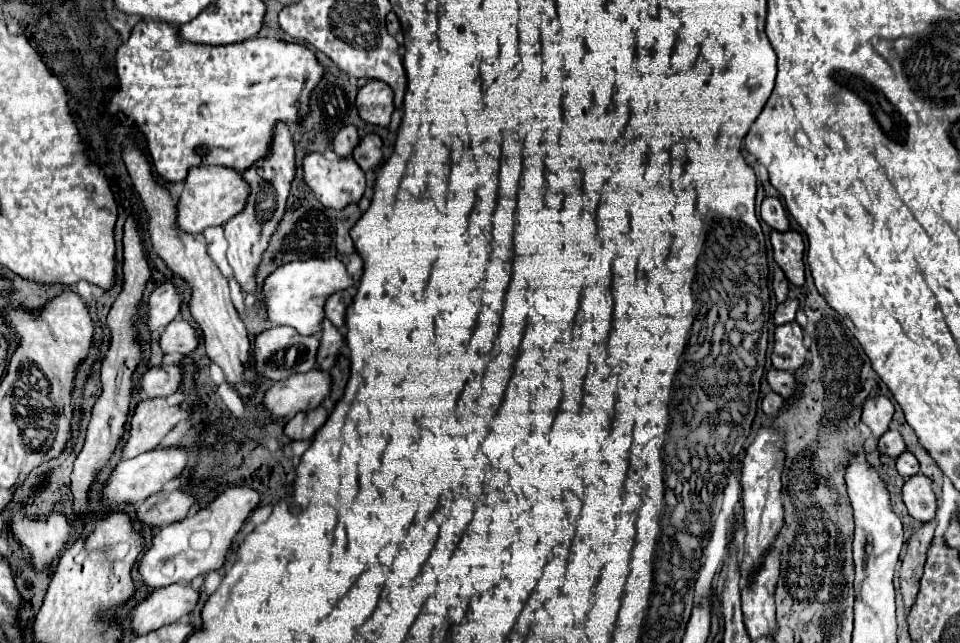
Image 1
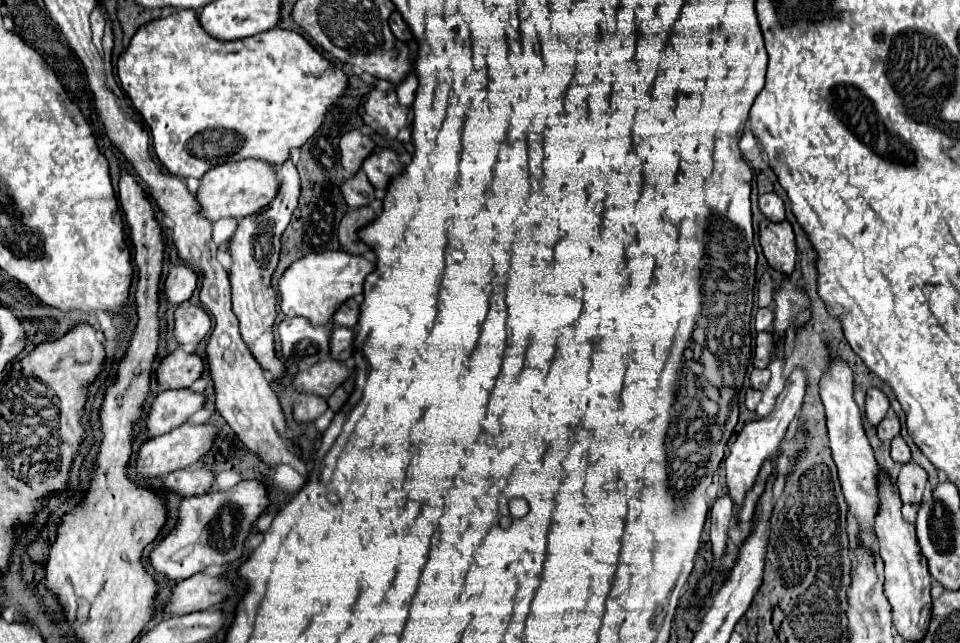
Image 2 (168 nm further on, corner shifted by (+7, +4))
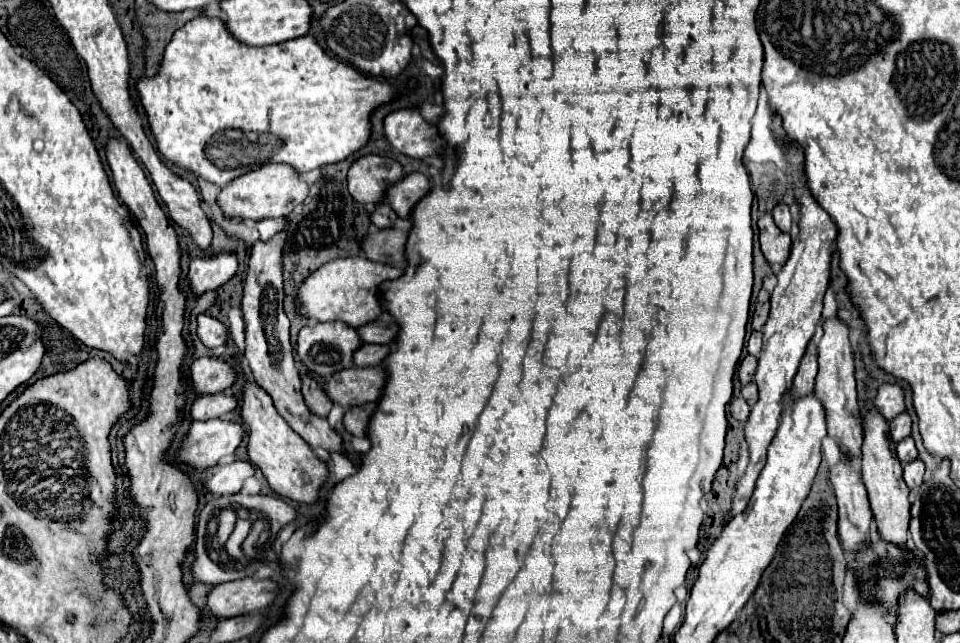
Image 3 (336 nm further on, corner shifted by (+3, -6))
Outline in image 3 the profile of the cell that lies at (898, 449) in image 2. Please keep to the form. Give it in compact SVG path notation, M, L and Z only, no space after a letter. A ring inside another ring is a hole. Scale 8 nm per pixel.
M905 437L903 441L897 443L897 455L899 455L901 463L909 463L909 461L917 459L917 447L915 447L913 437Z

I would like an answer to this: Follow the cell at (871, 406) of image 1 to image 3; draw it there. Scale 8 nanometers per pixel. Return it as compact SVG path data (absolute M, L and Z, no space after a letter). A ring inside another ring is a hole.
M883 383L877 391L875 397L875 407L879 409L879 413L891 421L893 417L897 417L899 413L905 411L905 395L899 383Z

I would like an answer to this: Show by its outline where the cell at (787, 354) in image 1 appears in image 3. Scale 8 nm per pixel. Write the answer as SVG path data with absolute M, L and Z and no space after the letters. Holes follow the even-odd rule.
M747 355L747 357L741 359L741 363L739 363L739 381L741 381L741 385L747 385L753 379L755 367L757 367L757 359L755 357Z

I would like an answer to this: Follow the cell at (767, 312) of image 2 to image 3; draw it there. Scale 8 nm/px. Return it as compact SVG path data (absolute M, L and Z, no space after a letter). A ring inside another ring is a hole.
M753 331L751 333L751 337L749 337L749 341L747 341L747 353L749 355L759 355L759 351L761 351L761 339L763 339L763 333L759 333L759 331Z

